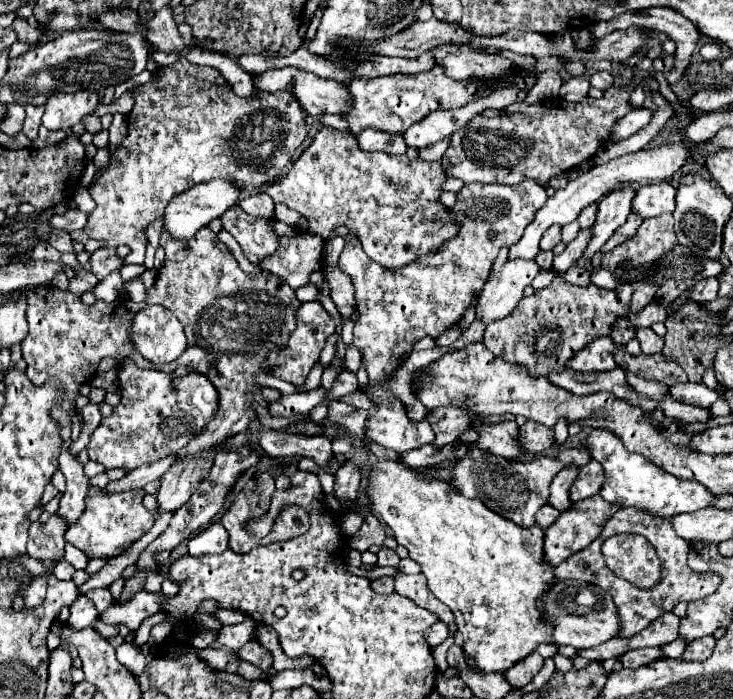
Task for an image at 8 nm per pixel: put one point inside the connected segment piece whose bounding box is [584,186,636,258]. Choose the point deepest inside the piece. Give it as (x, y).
(612, 211)

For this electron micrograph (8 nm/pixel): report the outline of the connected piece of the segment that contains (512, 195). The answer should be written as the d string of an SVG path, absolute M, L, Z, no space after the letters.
M524 180L514 186L498 186L498 184L466 184L458 194L456 194L456 204L450 208L454 222L460 226L458 234L444 242L436 252L430 252L428 256L420 256L418 260L410 262L404 268L384 268L378 262L370 260L362 252L362 244L358 238L352 238L338 260L338 266L344 274L350 276L354 284L354 296L356 296L356 310L358 310L358 320L354 324L354 346L362 354L362 364L368 372L370 388L366 390L366 396L378 406L376 412L370 412L368 416L368 428L366 428L366 438L382 444L384 448L390 448L394 452L406 452L412 448L420 448L424 444L432 444L432 428L426 420L422 422L410 422L406 416L406 408L402 402L388 390L386 382L396 374L396 370L404 364L404 358L412 352L410 342L414 344L422 336L438 338L444 330L448 330L460 316L464 316L472 296L476 296L482 286L486 284L486 278L490 274L490 268L500 252L502 246L512 246L520 236L524 234L524 228L532 222L532 216L544 206L548 200L548 194L544 186L540 186L534 180Z

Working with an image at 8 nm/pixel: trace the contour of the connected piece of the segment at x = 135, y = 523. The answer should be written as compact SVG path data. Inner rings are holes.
M90 490L86 500L86 510L80 516L80 520L68 528L66 542L82 550L88 558L116 556L122 546L142 538L154 524L154 516L142 504L144 496L146 496L144 490L122 492L120 496L104 496L98 490Z

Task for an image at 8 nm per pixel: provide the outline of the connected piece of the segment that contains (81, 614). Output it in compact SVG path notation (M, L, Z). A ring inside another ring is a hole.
M80 596L72 606L70 606L70 624L74 628L88 628L92 626L92 622L98 618L98 610L94 608L94 604L86 598Z

